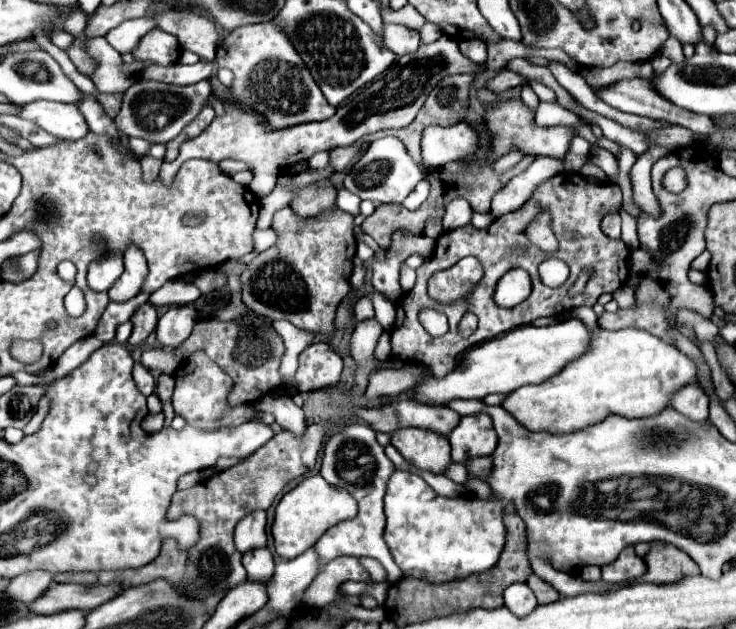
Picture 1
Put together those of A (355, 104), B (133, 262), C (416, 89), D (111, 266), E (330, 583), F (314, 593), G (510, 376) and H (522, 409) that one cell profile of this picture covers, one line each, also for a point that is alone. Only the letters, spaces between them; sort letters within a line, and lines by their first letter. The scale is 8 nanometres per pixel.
A C
B
D
E F
G
H

